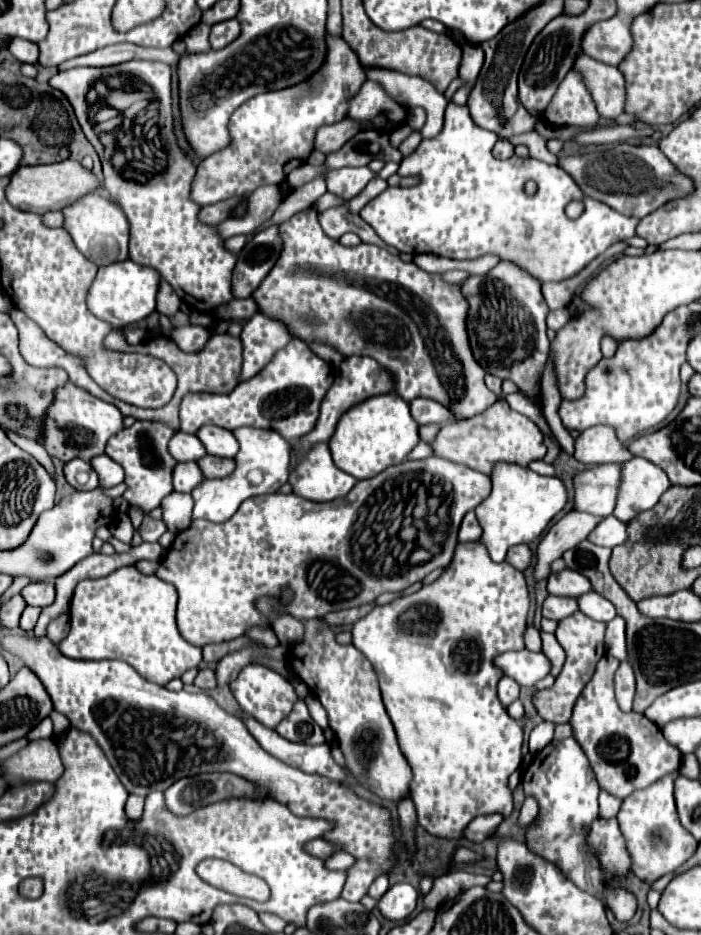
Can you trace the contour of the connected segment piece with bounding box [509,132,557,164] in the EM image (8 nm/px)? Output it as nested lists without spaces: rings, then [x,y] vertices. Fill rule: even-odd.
[[[527,132],[527,134],[521,134],[521,136],[513,136],[509,140],[513,144],[525,144],[529,148],[529,154],[537,160],[543,160],[547,164],[557,164],[557,156],[547,150],[547,138],[545,136],[541,136],[537,132]]]

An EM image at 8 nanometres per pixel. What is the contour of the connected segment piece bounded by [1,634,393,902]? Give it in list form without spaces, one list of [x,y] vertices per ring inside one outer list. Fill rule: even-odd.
[[[7,634],[1,638],[1,648],[23,660],[43,682],[53,700],[53,708],[65,714],[73,728],[95,738],[129,794],[147,796],[155,790],[163,792],[179,778],[201,772],[233,772],[263,786],[269,796],[275,800],[279,798],[297,816],[325,816],[337,820],[337,828],[325,838],[341,844],[357,858],[357,864],[347,870],[341,898],[361,902],[373,880],[381,872],[389,872],[393,864],[393,830],[387,810],[353,794],[343,784],[305,774],[269,756],[249,734],[247,726],[237,716],[219,708],[211,696],[187,690],[171,692],[165,686],[147,682],[133,666],[121,660],[89,662],[67,658],[47,638]]]

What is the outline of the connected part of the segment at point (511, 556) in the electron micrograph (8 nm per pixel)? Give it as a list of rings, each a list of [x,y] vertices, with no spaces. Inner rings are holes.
[[[523,544],[521,546],[513,546],[507,552],[507,562],[511,566],[515,566],[517,570],[525,570],[531,564],[531,558],[533,558],[533,554],[531,554],[529,546],[523,546]]]

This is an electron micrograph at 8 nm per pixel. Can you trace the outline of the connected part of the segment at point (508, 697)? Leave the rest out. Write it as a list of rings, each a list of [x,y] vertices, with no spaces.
[[[503,676],[499,680],[499,700],[501,700],[501,704],[509,706],[517,698],[519,698],[519,684],[513,678]]]

